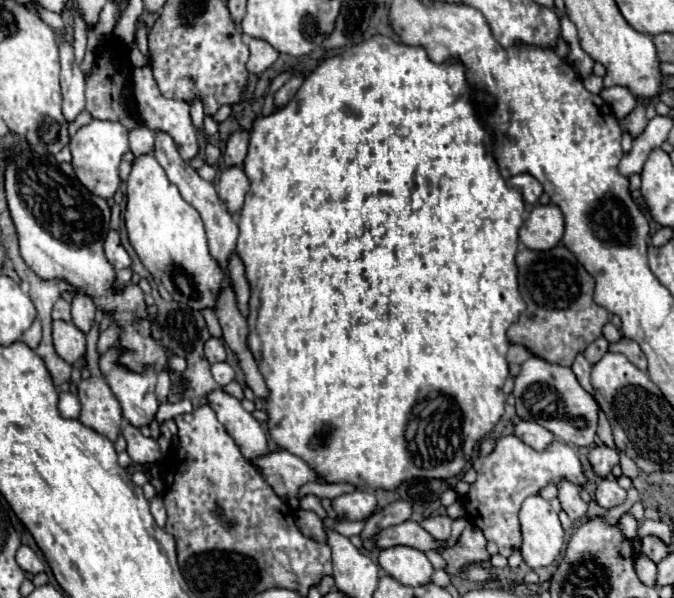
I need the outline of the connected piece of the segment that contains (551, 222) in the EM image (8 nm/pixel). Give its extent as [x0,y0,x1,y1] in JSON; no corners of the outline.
[520,206,564,250]

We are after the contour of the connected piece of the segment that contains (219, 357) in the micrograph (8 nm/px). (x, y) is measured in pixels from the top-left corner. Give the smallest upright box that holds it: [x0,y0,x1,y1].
[204,338,228,364]

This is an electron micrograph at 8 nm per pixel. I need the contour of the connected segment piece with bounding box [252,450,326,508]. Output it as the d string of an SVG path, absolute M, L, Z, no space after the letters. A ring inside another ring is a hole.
M286 450L272 452L272 456L262 456L260 460L252 462L260 470L264 480L290 508L298 508L298 490L306 482L326 484L326 480L320 478L302 458Z

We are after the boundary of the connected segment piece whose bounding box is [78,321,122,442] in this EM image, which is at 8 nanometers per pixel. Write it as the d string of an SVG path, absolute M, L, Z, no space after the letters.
M95 321L92 330L86 335L86 367L90 371L90 378L78 384L78 400L82 404L80 422L114 442L120 432L122 410L99 369L99 334L99 324Z

